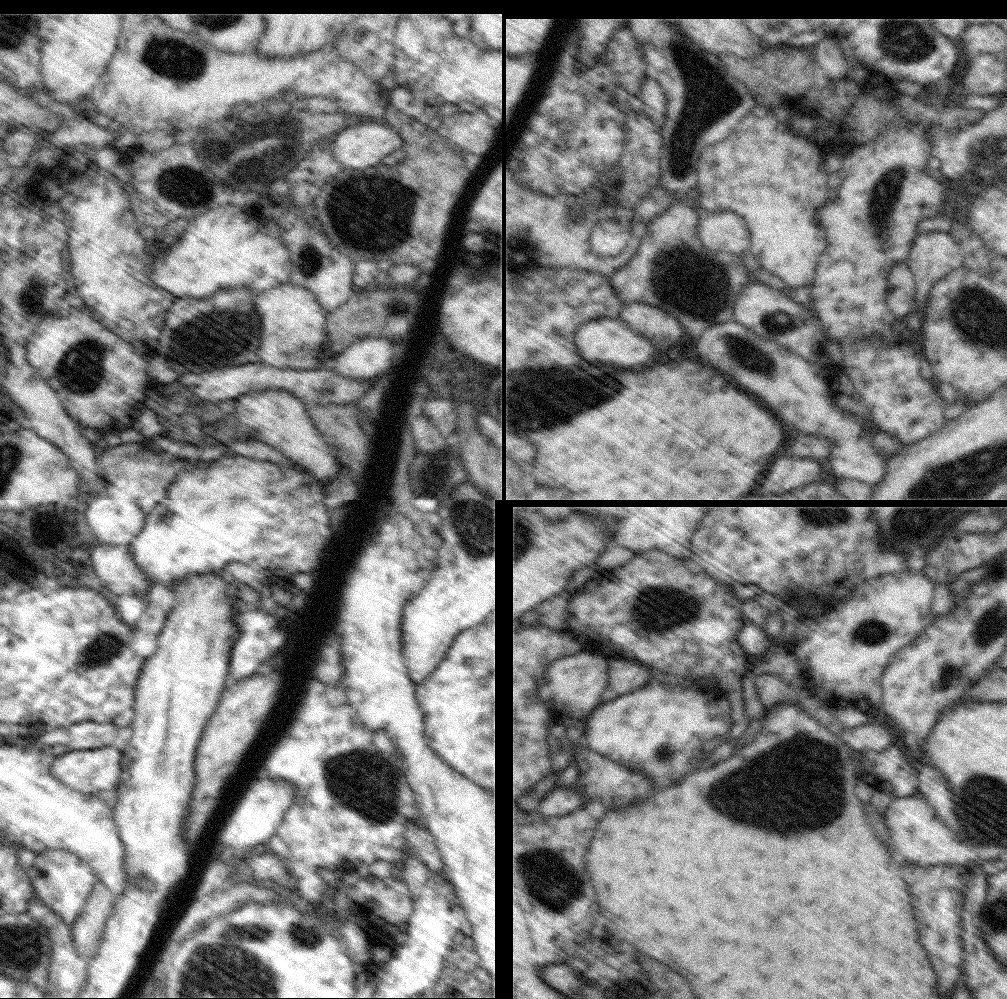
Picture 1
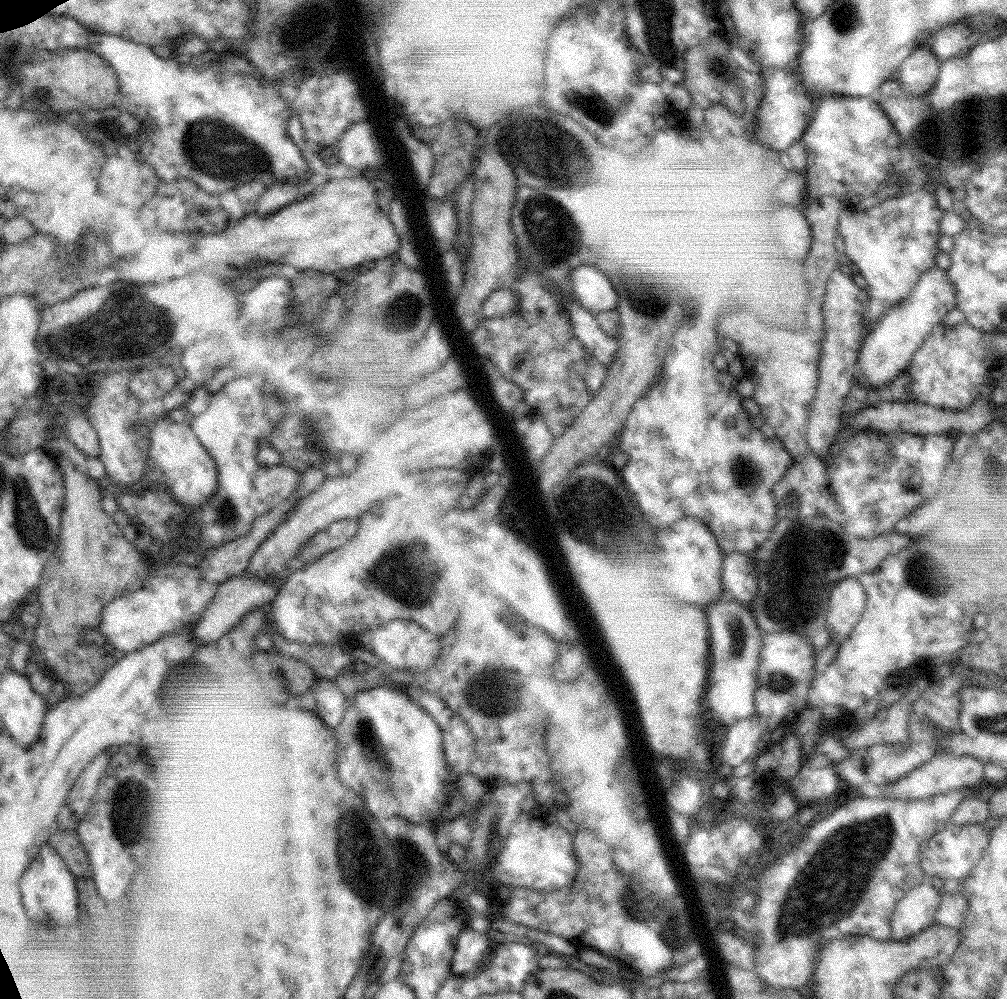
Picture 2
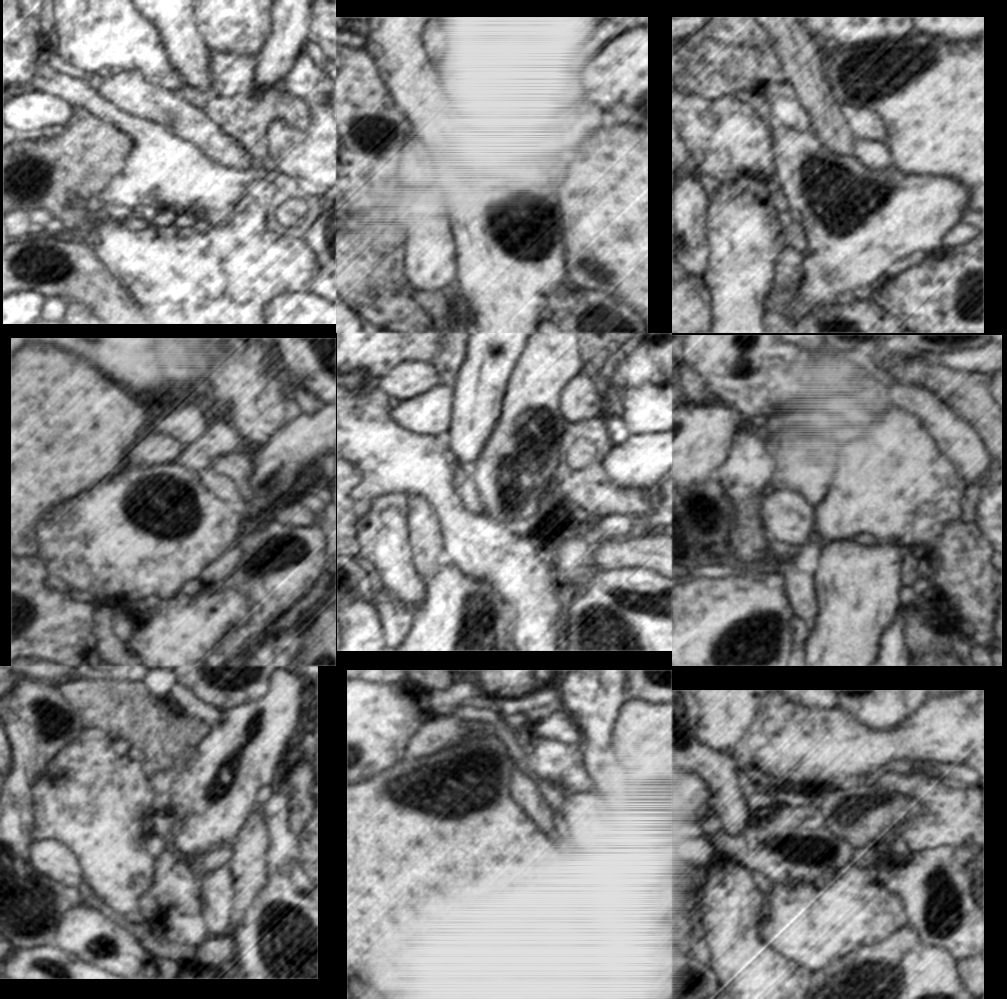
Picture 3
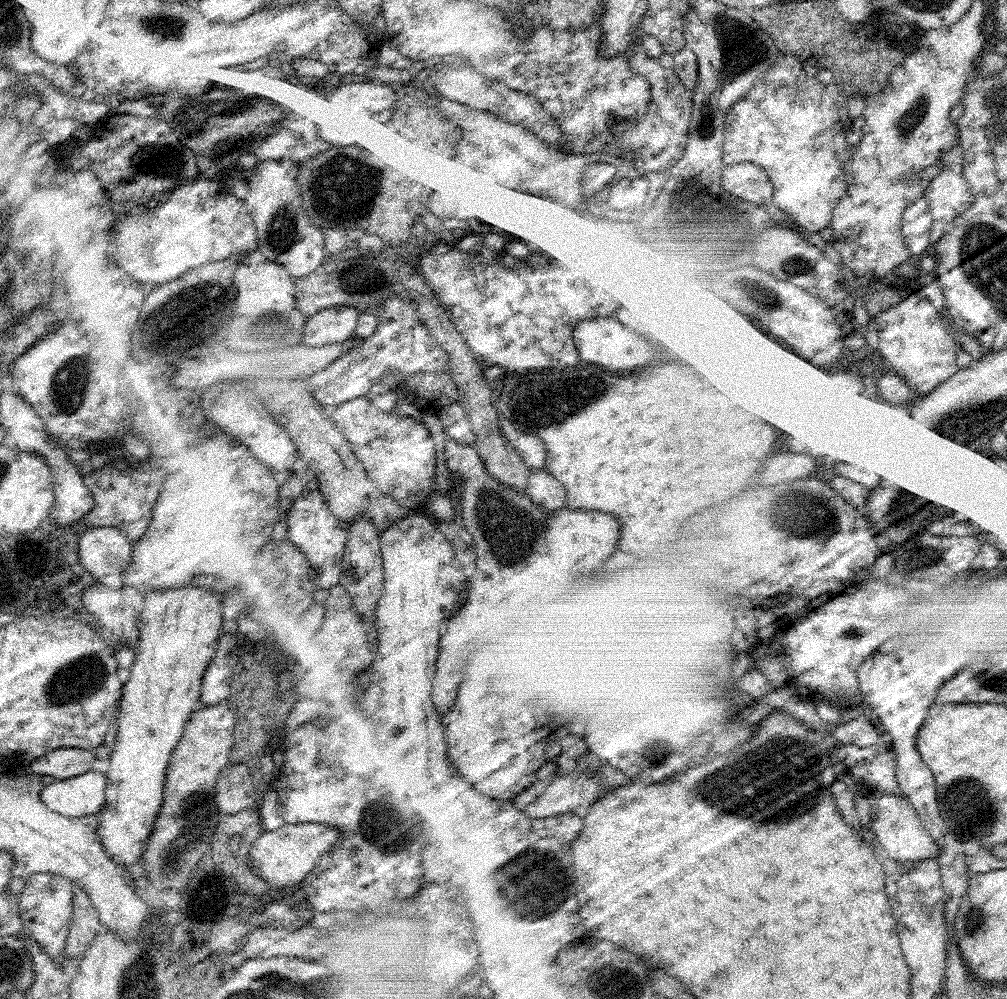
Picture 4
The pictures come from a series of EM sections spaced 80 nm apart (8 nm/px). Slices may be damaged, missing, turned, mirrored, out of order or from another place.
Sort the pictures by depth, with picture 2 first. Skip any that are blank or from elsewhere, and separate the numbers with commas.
2, 3, 4, 1

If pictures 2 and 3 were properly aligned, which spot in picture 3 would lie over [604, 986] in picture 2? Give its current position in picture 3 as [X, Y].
[317, 626]

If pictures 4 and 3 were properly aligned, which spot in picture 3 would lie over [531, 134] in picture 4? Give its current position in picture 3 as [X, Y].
[196, 150]

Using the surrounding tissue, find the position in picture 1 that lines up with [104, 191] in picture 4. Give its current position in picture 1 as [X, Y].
[124, 210]

